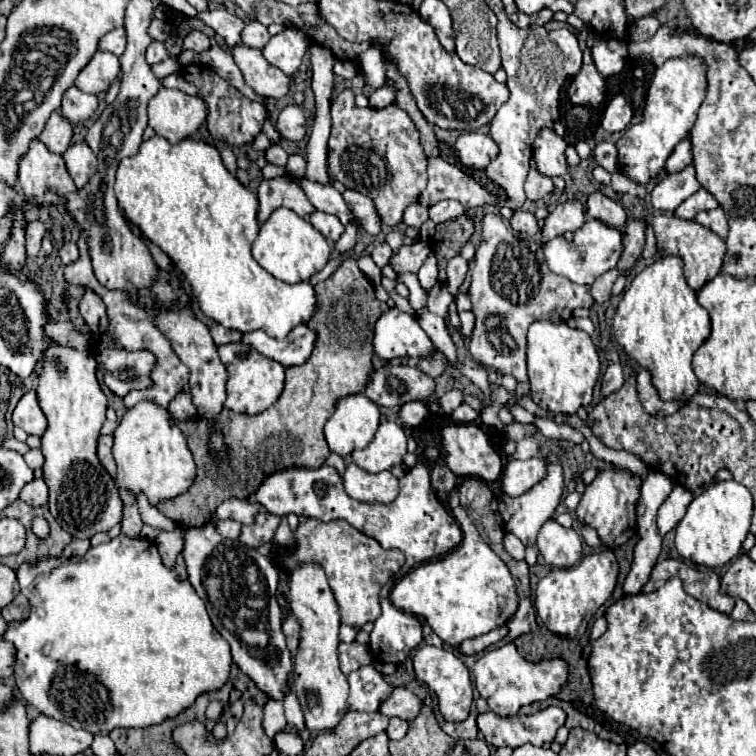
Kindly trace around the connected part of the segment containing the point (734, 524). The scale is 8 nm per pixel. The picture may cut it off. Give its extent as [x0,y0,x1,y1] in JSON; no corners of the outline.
[676,480,752,568]

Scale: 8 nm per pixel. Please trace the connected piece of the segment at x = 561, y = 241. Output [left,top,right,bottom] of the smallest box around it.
[542,218,622,284]

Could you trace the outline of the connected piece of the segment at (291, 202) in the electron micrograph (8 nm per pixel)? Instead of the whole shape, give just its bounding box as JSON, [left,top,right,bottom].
[258,176,314,224]

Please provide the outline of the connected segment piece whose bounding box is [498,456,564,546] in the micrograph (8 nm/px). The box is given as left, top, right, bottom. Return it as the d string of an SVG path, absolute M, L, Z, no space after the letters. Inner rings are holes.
M550 456L546 468L548 468L546 478L542 482L538 482L526 494L522 494L518 498L512 498L512 496L506 496L506 494L500 496L500 510L498 512L500 512L500 516L504 520L504 530L514 534L516 538L520 538L524 546L536 542L538 530L544 526L544 522L548 522L552 518L552 514L558 508L558 504L562 500L562 494L564 494L564 478L562 478L562 468L560 468L558 458Z

